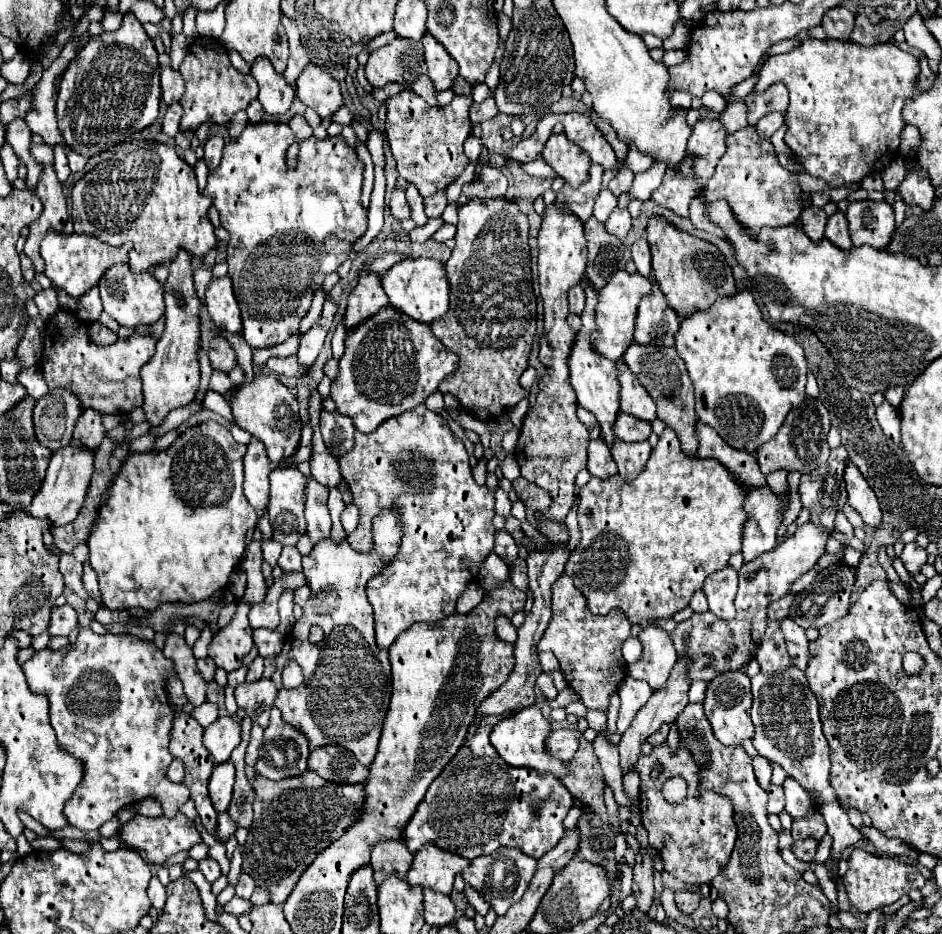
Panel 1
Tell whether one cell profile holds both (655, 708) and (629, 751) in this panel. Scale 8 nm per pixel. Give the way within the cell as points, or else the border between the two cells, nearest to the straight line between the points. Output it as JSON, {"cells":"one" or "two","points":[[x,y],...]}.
{"cells":"one","points":[[636,729]]}

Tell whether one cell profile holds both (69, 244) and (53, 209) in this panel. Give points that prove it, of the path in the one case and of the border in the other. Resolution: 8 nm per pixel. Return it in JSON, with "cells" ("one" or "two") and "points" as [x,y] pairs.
{"cells":"two","points":[[44,273],[45,263],[40,255],[41,242],[49,230],[63,231]]}

